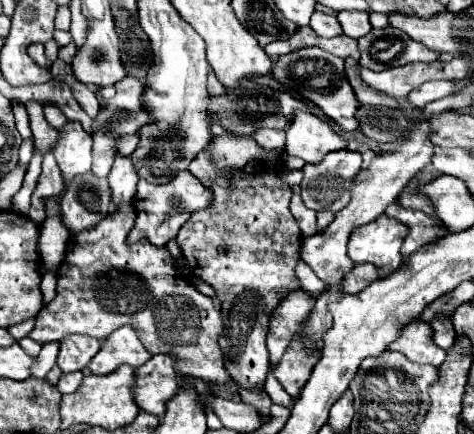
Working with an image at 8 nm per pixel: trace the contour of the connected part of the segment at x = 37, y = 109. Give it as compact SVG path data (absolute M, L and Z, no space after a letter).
M29 101L29 103L25 103L25 109L29 113L29 123L31 123L31 131L33 131L33 147L41 155L47 155L59 143L61 131L47 123L41 103Z

